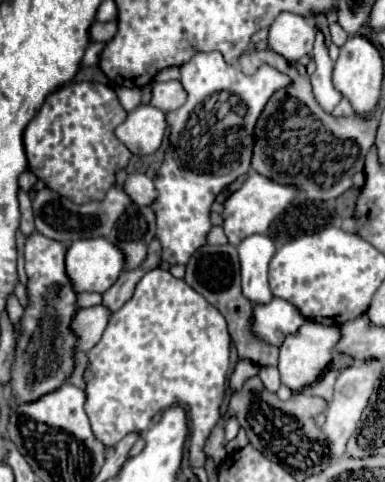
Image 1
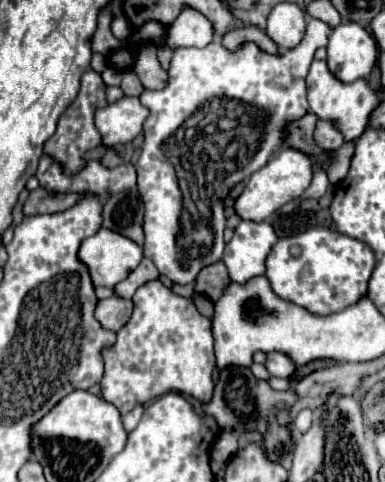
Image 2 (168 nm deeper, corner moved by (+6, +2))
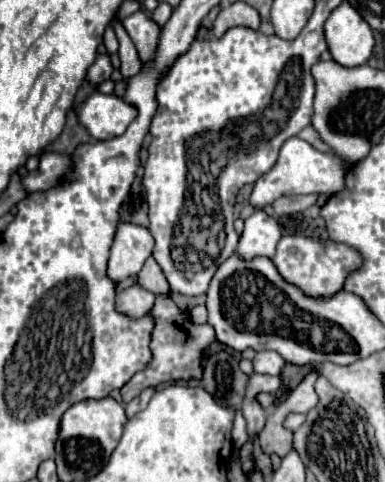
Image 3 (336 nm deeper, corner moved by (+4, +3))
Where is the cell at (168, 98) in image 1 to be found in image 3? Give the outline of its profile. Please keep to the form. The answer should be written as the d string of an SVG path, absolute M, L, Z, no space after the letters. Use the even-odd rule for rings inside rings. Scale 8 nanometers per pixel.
M140 9L134 15L128 15L124 21L124 29L130 35L130 39L134 41L140 61L142 63L150 63L156 55L156 45L158 45L158 25L154 21L150 21L148 13L144 9Z

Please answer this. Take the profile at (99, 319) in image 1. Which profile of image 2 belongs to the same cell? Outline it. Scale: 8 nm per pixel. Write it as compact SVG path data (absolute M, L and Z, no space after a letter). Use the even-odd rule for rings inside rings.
M112 296L106 300L100 300L96 306L96 318L102 322L102 326L106 326L108 330L120 330L132 316L134 310L134 302L132 300L124 300L120 296Z

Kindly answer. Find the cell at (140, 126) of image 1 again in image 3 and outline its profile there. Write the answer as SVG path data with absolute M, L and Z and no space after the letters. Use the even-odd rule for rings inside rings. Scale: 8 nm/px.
M94 91L78 109L80 123L98 141L120 137L136 119L136 107L116 95Z

